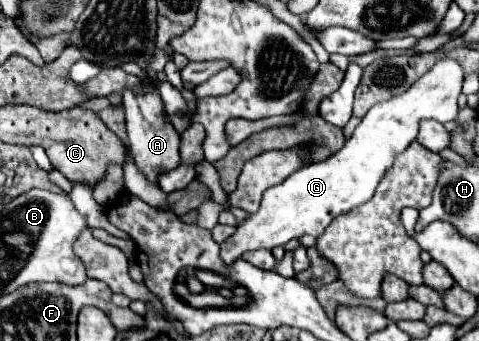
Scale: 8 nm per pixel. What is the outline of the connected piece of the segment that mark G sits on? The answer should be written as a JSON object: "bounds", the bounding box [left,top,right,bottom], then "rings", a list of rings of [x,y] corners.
{"bounds":[223,58,463,264],"rings":[[[441,58],[409,90],[373,106],[337,154],[323,162],[303,166],[287,176],[281,184],[265,190],[259,210],[249,214],[247,220],[239,224],[239,230],[223,242],[223,262],[233,264],[245,252],[261,248],[273,250],[275,246],[283,246],[303,234],[317,238],[325,232],[333,218],[349,212],[353,206],[365,204],[373,196],[395,154],[401,154],[401,150],[405,150],[417,138],[421,120],[431,118],[441,124],[455,120],[459,112],[457,100],[461,86],[463,68],[459,62],[453,58]]]}

